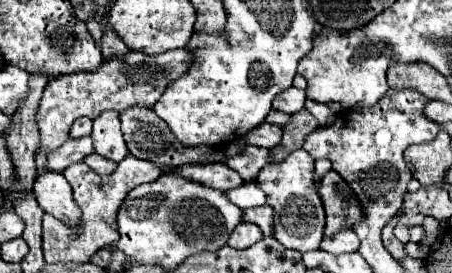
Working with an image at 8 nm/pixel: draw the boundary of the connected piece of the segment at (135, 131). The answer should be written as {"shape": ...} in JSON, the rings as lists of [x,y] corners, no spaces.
{"shape":[[[130,107],[126,111],[120,113],[120,121],[122,121],[122,133],[128,145],[128,151],[138,157],[138,159],[146,159],[152,161],[160,167],[180,167],[184,163],[210,163],[210,161],[224,161],[224,149],[214,149],[214,147],[186,147],[182,143],[178,143],[174,139],[174,135],[168,131],[166,123],[162,123],[162,119],[158,119],[158,115],[152,109],[144,109],[144,107]]]}

